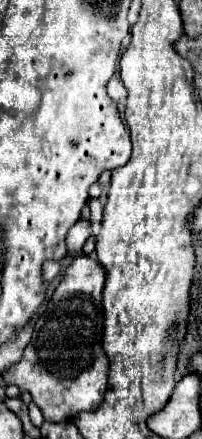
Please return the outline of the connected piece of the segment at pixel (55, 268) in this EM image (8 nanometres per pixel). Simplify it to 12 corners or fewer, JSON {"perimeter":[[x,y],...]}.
{"perimeter":[[49,260],[41,268],[41,276],[45,282],[59,274],[61,264]]}

